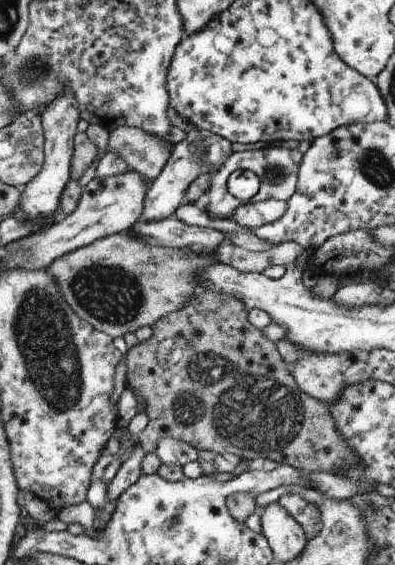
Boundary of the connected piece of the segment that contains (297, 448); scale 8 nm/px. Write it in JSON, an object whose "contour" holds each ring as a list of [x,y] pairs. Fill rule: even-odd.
{"contour":[[[201,290],[194,294],[184,307],[158,319],[151,327],[151,332],[150,338],[143,342],[138,342],[134,347],[128,349],[123,356],[123,361],[126,365],[124,386],[134,389],[136,395],[144,401],[143,412],[148,417],[148,424],[138,434],[138,444],[146,453],[154,452],[157,442],[162,438],[171,437],[191,445],[196,451],[206,450],[214,452],[215,455],[222,455],[233,460],[270,459],[278,463],[278,465],[285,463],[306,473],[318,473],[321,471],[324,473],[340,472],[340,470],[344,471],[344,467],[356,467],[361,462],[352,451],[352,448],[347,446],[347,443],[341,436],[341,432],[335,428],[327,406],[303,394],[298,389],[291,374],[284,369],[285,363],[280,358],[275,344],[268,341],[261,334],[260,330],[253,328],[247,322],[247,309],[245,305],[233,295],[224,295],[223,293],[216,293],[211,290]]]}

